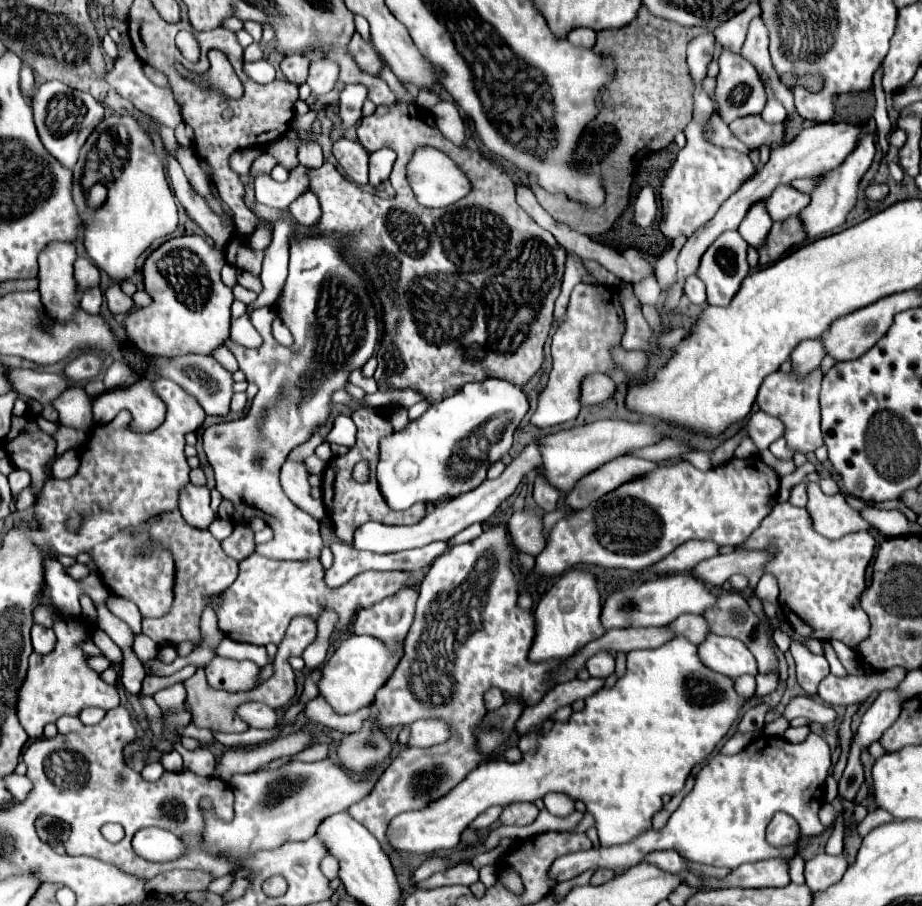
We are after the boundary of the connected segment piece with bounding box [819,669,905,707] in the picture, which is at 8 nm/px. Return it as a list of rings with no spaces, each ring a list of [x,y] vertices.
[[[887,671],[879,677],[873,675],[847,675],[847,677],[835,677],[827,675],[819,683],[819,699],[823,699],[831,707],[849,707],[849,705],[861,705],[873,691],[883,691],[897,687],[905,679],[905,671]]]

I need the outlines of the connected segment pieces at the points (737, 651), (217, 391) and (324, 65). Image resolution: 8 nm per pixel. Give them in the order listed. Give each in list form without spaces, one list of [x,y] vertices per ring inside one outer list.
[[[709,635],[705,643],[699,645],[699,657],[713,671],[731,675],[733,679],[745,673],[757,675],[755,657],[743,643],[739,643],[739,639]]]
[[[181,355],[175,359],[157,359],[157,369],[163,377],[175,381],[181,389],[197,397],[197,401],[203,405],[207,415],[227,415],[229,403],[233,397],[233,379],[231,373],[225,371],[213,357],[203,355]]]
[[[327,57],[313,59],[309,67],[309,77],[307,77],[311,93],[317,97],[329,93],[337,83],[337,75],[339,75],[339,65],[335,61]]]

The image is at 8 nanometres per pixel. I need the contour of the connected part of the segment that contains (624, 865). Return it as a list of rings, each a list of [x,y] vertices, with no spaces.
[[[811,733],[803,743],[761,735],[735,755],[715,755],[697,773],[693,791],[681,801],[661,831],[649,829],[627,845],[613,845],[559,857],[551,867],[555,881],[567,881],[587,869],[627,871],[641,863],[653,851],[673,849],[681,857],[713,867],[735,869],[743,863],[755,863],[771,857],[793,857],[797,843],[773,847],[765,839],[765,829],[777,811],[785,811],[799,823],[801,837],[821,835],[827,827],[819,821],[819,809],[825,801],[825,779],[831,769],[829,745],[823,737]]]

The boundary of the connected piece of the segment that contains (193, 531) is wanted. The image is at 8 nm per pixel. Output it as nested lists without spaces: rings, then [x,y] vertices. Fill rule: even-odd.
[[[179,509],[159,513],[157,521],[149,521],[149,533],[157,543],[163,545],[163,549],[169,549],[173,553],[177,579],[175,579],[175,603],[171,607],[171,613],[167,613],[163,619],[143,619],[143,633],[157,643],[185,641],[187,637],[194,637],[197,644],[202,638],[201,613],[211,597],[225,591],[237,579],[237,561],[223,553],[219,541],[209,531],[191,527],[181,517]]]

